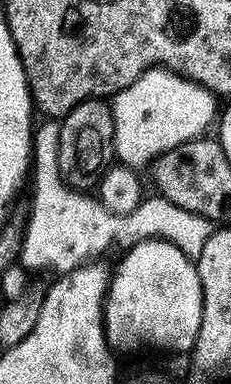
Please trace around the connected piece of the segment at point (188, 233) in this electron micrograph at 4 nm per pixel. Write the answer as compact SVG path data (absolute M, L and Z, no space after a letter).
M50 119L41 122L34 130L31 160L33 193L19 258L26 270L33 272L47 269L62 275L91 260L102 258L101 255L115 245L120 249L128 249L147 239L165 239L194 261L202 255L207 237L213 232L213 224L209 219L179 209L159 195L144 198L131 214L111 213L100 198L91 197L92 194L78 191L65 182L59 172L58 159L61 124L58 120Z

